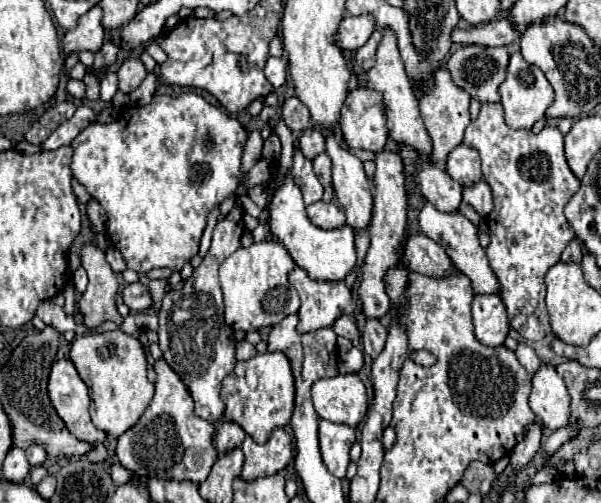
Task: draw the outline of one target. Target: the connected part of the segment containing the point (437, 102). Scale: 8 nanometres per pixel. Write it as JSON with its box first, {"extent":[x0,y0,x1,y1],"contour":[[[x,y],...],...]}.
{"extent":[419,68,471,164],"contour":[[[439,68],[435,72],[433,86],[425,92],[425,96],[419,98],[419,110],[421,110],[421,118],[425,122],[425,128],[427,128],[429,136],[431,136],[431,142],[433,142],[431,160],[435,164],[445,164],[447,154],[457,144],[461,144],[463,132],[471,122],[471,118],[469,118],[469,94],[453,84],[447,68]]]}

